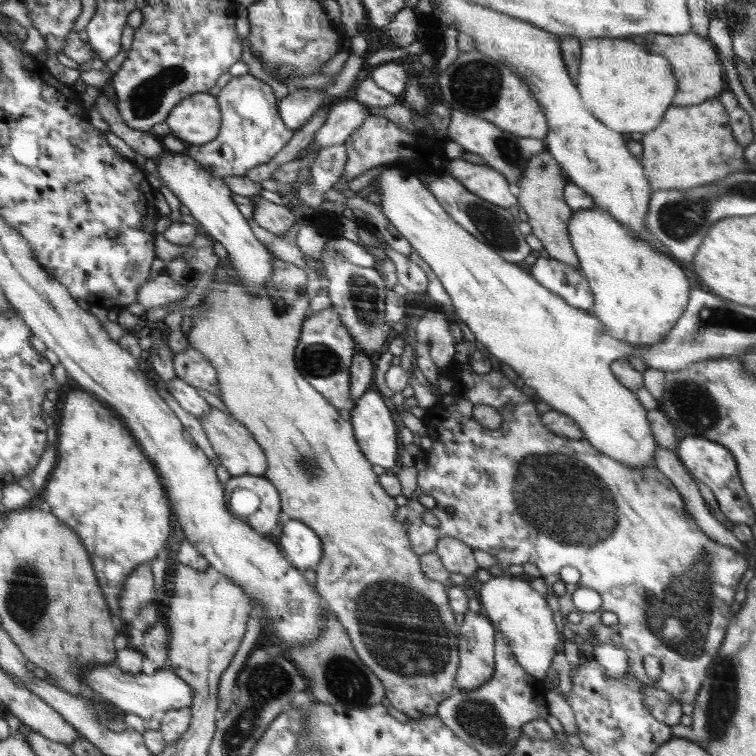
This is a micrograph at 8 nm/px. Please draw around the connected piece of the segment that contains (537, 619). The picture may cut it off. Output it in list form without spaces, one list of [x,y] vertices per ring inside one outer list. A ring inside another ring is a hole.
[[[493,576],[479,591],[483,613],[509,641],[521,667],[532,676],[537,676],[539,679],[546,678],[546,672],[556,654],[556,646],[560,642],[560,634],[552,620],[552,609],[548,608],[546,598],[536,590],[532,590],[521,576],[518,578]]]

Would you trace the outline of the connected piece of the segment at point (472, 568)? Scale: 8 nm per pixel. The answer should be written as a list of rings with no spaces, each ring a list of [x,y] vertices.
[[[452,536],[442,538],[437,544],[435,554],[450,572],[463,574],[467,578],[476,573],[479,566],[475,562],[472,548]]]

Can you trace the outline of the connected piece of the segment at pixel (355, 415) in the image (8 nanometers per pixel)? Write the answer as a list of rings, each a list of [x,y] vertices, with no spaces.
[[[367,390],[353,406],[350,424],[361,452],[374,465],[391,469],[398,458],[396,424],[378,391]]]

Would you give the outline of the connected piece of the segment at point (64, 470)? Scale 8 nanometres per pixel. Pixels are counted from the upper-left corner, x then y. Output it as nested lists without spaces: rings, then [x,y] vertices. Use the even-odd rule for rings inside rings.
[[[83,388],[69,391],[67,395],[66,406],[62,411],[62,436],[58,446],[60,460],[44,493],[45,506],[50,504],[49,510],[56,516],[62,516],[62,520],[66,520],[70,528],[78,528],[78,532],[82,532],[82,540],[86,540],[86,546],[94,556],[94,566],[98,568],[98,572],[104,574],[102,588],[106,588],[106,600],[110,600],[112,612],[118,616],[128,616],[120,614],[122,610],[118,608],[118,596],[122,588],[114,588],[112,582],[124,582],[128,574],[141,567],[140,564],[150,562],[158,556],[170,534],[172,510],[168,506],[168,497],[160,484],[158,474],[138,448],[136,440],[120,424],[120,420],[97,400],[97,397]]]

